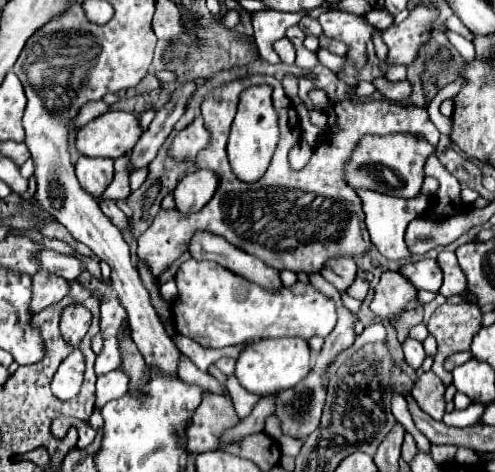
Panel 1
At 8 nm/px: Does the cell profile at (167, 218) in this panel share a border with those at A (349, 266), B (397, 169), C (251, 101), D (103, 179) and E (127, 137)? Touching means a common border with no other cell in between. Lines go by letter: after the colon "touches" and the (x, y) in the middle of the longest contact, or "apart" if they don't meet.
A: touches (336, 259)
B: touches (384, 134)
C: touches (230, 132)
D: apart
E: apart

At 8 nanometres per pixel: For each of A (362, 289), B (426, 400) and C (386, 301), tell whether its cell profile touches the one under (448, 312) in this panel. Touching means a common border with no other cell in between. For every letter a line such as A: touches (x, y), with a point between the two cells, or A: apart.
A: apart
B: touches (437, 377)
C: apart

